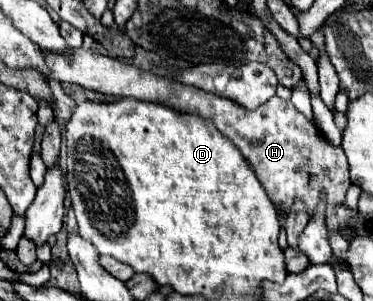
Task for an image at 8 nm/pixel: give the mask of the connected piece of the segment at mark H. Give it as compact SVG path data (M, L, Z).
M77 48L73 50L71 58L61 58L61 54L45 52L45 58L49 62L53 80L75 82L87 90L97 90L103 94L131 96L137 100L141 98L145 102L163 104L179 112L199 114L211 120L217 126L217 130L223 132L223 136L227 136L241 150L241 154L257 174L259 182L267 190L269 198L273 202L283 204L287 212L295 198L301 198L309 206L309 212L313 212L313 208L319 202L319 194L325 194L325 198L329 200L327 206L329 232L339 232L341 228L345 228L345 222L357 216L349 214L349 210L343 208L345 192L351 186L345 152L339 146L331 146L291 102L285 102L275 96L267 102L267 106L261 106L261 110L249 112L217 94L205 94L203 90L197 90L193 86L181 86L173 80L155 76L151 72L143 72L137 66L123 64L115 58L101 56L91 50Z

